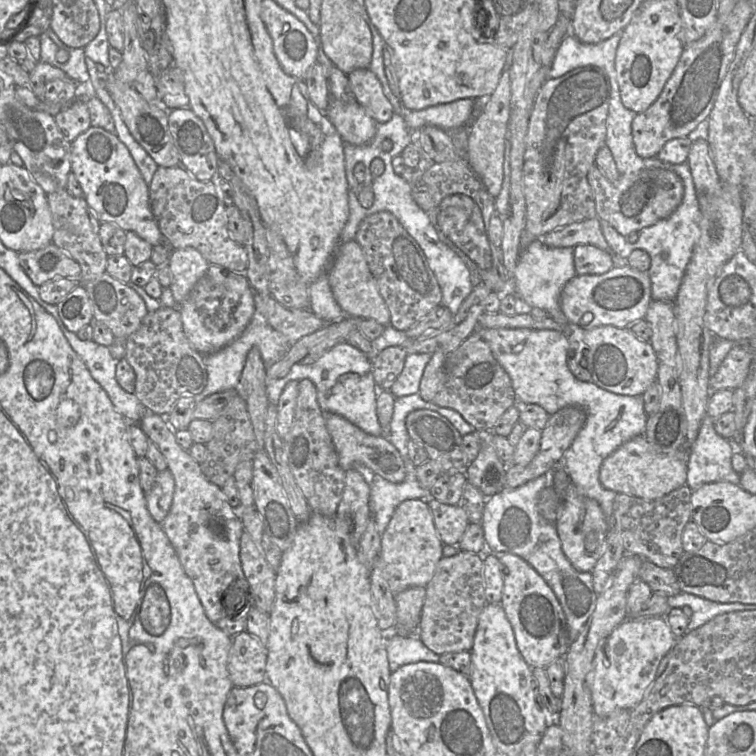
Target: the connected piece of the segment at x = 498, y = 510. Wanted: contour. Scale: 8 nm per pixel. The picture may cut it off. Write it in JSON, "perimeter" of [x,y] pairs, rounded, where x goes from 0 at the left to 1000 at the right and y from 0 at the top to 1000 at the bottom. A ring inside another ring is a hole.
{"perimeter":[[[720,627],[684,646],[665,646],[651,657],[644,657],[636,694],[643,729],[685,734],[720,765],[742,799],[757,849],[786,810],[792,786],[786,779],[782,757],[762,754],[746,733],[735,693],[724,689],[710,673],[713,652],[728,642],[730,627]]]}

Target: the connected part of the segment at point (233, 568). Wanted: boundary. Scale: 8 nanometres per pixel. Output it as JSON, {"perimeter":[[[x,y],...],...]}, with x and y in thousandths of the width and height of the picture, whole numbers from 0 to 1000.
{"perimeter":[[[194,545],[183,561],[197,583],[202,585],[218,604],[221,620],[228,626],[231,636],[225,675],[212,692],[214,700],[230,725],[243,755],[254,767],[274,817],[300,840],[310,843],[315,837],[325,835],[328,812],[335,802],[335,792],[317,739],[317,713],[323,702],[317,677],[303,668],[292,646],[271,632],[263,612],[233,585],[231,570],[217,550]]]}

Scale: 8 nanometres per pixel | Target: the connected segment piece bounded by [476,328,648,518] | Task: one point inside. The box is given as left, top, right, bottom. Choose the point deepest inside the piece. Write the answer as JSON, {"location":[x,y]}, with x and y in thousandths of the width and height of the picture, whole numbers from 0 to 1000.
{"location":[708,476]}

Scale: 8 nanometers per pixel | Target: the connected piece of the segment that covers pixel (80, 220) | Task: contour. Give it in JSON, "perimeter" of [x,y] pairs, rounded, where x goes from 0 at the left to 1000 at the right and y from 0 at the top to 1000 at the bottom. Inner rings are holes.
{"perimeter":[[[81,250],[62,257],[62,266],[71,300],[69,321],[106,351],[106,373],[115,373],[140,360],[143,337],[138,332],[131,313],[134,294],[119,276],[111,261],[97,261],[87,250]]]}

